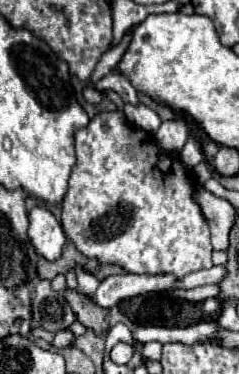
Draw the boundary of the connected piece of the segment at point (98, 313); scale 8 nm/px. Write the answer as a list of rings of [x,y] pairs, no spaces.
[[[72,288],[64,290],[64,298],[72,306],[72,310],[76,314],[76,320],[80,324],[84,324],[86,328],[92,328],[98,334],[106,332],[110,312],[106,308],[100,308],[94,298],[90,298],[90,296],[86,296],[78,290],[72,290]]]

